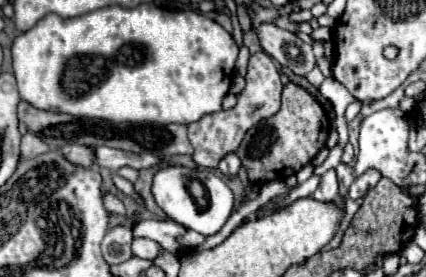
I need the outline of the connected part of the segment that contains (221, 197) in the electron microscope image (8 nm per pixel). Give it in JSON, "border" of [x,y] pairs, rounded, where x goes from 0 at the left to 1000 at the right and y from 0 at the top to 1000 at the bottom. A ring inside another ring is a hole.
{"border":[[[385,599],[362,628],[357,650],[357,700],[366,736],[390,765],[390,780],[432,823],[460,830],[479,852],[507,845],[526,801],[535,794],[549,751],[549,700],[535,664],[498,621],[484,614],[451,614],[437,599]],[[460,628],[460,650],[455,650]]]}

